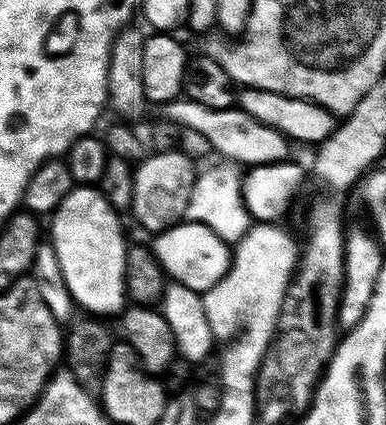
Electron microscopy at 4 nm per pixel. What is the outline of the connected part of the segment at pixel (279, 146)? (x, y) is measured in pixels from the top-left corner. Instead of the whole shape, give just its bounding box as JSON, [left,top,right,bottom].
[165,99,291,167]

